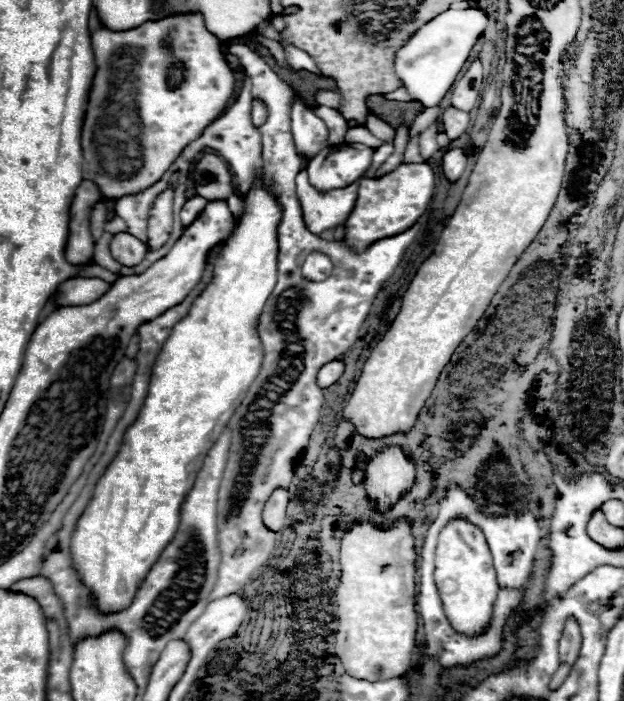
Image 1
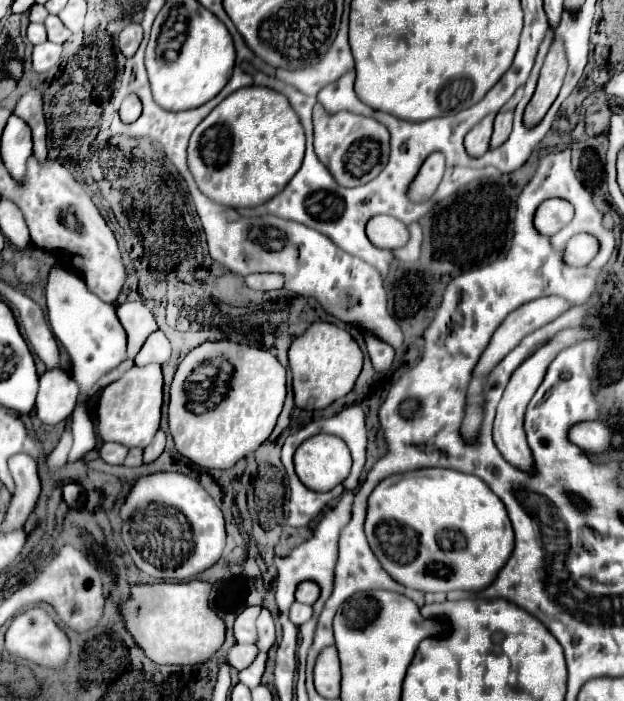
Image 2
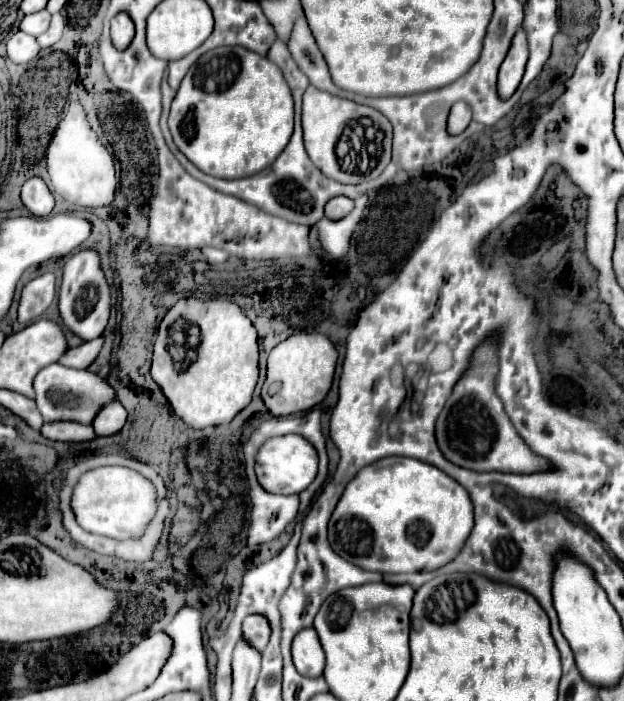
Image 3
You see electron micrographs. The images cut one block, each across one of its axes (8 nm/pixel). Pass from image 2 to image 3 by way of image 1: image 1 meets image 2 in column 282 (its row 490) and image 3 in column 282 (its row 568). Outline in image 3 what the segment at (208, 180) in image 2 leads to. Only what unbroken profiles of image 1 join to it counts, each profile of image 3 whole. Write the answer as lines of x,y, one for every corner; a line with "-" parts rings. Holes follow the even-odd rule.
238,46
214,48
202,54
194,66
190,66
172,100
168,118
168,128
178,150
182,150
196,168
218,178
252,176
254,172
266,168
266,164
272,164
286,148
292,136
292,126
294,102
280,68
268,58

